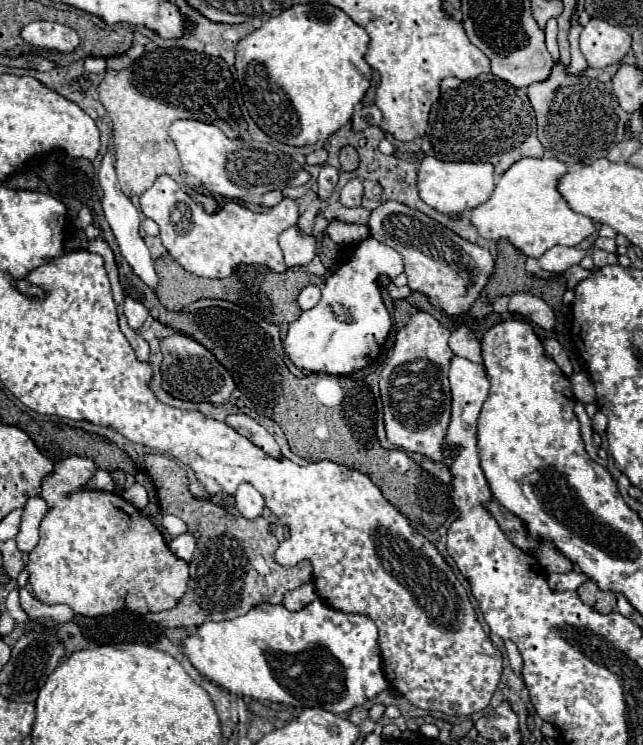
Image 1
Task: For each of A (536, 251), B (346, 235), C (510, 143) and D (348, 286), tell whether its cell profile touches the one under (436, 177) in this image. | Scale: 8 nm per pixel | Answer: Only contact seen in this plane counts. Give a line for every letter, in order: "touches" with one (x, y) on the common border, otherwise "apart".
A: touches (487, 199)
B: apart
C: touches (465, 161)
D: apart

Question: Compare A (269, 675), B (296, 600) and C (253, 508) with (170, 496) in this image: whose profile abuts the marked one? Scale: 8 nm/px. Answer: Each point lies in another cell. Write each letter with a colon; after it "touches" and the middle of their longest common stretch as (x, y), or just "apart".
A: touches (239, 615)
B: touches (295, 588)
C: touches (249, 519)

